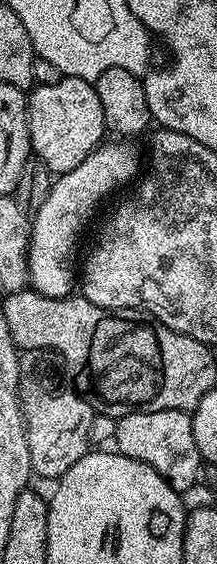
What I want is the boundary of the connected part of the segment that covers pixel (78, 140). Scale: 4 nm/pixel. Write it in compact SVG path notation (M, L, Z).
M64 77L56 81L56 85L35 86L28 95L26 120L33 158L39 159L54 177L76 169L76 165L91 155L107 134L104 108L89 79Z

